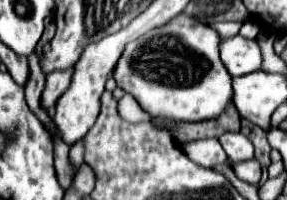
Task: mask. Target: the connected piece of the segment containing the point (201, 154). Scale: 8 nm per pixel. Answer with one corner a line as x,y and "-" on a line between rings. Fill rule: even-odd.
199,139
199,141
189,141
183,145
183,153
195,161
197,165
205,169
213,169
219,163
227,161
227,155
217,139

